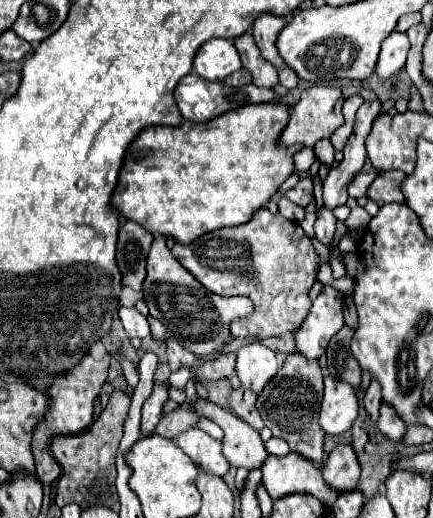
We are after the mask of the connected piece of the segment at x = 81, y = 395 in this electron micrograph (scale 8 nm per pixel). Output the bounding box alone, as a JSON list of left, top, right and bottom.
[32,353,110,483]

